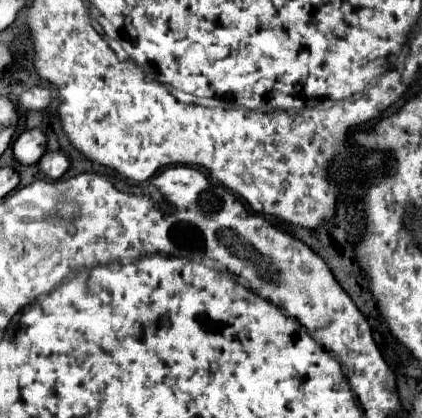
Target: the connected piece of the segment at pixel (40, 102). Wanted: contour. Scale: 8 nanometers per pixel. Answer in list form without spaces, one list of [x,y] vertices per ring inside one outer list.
[[[37,85],[24,91],[20,97],[18,97],[18,107],[20,109],[32,109],[32,111],[38,111],[38,109],[46,109],[52,100],[52,90],[45,85]]]

